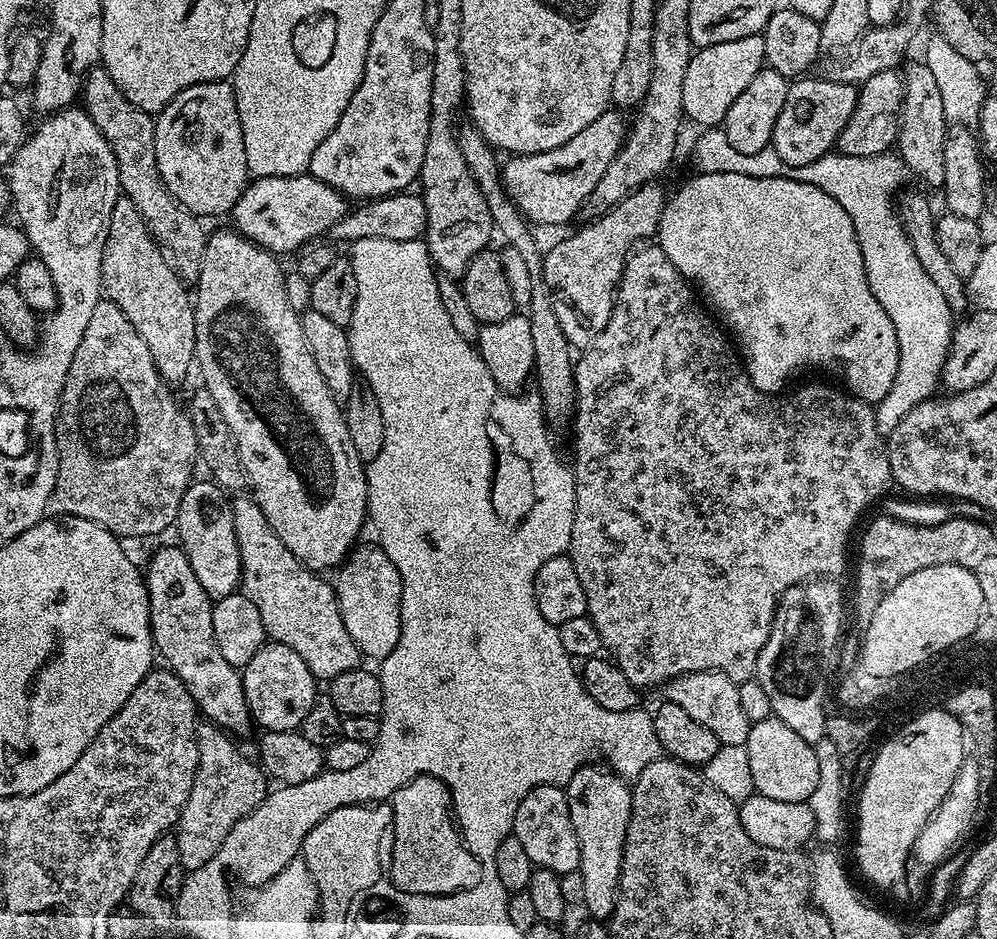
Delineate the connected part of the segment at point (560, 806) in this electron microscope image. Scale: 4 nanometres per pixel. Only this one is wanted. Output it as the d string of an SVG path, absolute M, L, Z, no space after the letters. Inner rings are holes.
M543 784L530 790L515 810L512 833L525 847L535 867L548 869L559 876L579 869L581 844L570 821L567 791L561 785Z

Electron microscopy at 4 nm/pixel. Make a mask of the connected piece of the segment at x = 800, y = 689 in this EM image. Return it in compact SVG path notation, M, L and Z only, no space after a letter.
M813 578L803 584L795 584L793 588L784 592L779 604L776 605L766 646L762 646L762 654L758 654L754 677L770 698L772 716L786 722L786 726L790 726L790 730L794 730L798 738L813 746L819 740L825 739L824 731L830 715L828 683L840 668L840 631L844 628L844 596L836 583L837 581L832 578Z

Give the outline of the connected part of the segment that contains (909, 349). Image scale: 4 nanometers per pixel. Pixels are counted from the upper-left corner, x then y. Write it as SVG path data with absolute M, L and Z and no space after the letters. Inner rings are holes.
M712 126L701 132L704 133L696 140L696 164L700 172L733 172L754 178L781 176L790 178L794 182L806 182L818 186L818 190L826 190L826 194L830 194L830 198L834 198L834 202L838 202L838 206L842 206L846 214L850 214L850 222L854 222L858 246L862 250L862 262L866 266L866 278L870 282L870 290L874 290L874 298L882 302L882 310L890 314L890 322L894 322L894 334L898 334L898 350L900 351L898 374L894 378L894 386L890 386L890 394L886 394L886 398L882 398L880 403L875 405L878 430L883 436L889 436L894 426L898 426L898 422L902 422L902 418L910 414L914 406L918 406L935 393L932 391L935 390L936 384L938 388L944 363L948 357L948 348L952 344L954 327L952 307L946 302L942 290L934 286L934 278L930 278L930 274L922 270L922 262L918 260L918 254L914 252L914 246L910 244L904 223L900 220L898 204L894 197L905 187L904 179L909 179L910 176L903 160L891 151L886 151L881 156L854 158L833 150L827 152L822 158L814 158L814 162L806 162L806 166L790 166L782 162L782 158L778 158L778 154L770 146L758 150L758 154L742 154L742 150L734 150L734 146L730 146L730 138L726 138L723 127Z

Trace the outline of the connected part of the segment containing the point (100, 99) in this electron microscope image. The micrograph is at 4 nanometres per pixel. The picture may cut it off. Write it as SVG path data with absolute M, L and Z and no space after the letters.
M102 66L89 70L84 78L82 89L82 107L88 117L98 126L102 138L110 142L110 150L114 150L114 158L118 162L118 178L123 199L134 202L138 214L142 214L148 233L156 239L156 245L164 253L168 263L176 269L176 273L185 282L195 282L200 278L200 267L208 249L209 233L204 232L201 217L195 216L170 190L166 190L166 182L162 182L162 174L158 170L158 158L154 150L156 137L156 121L153 113L144 112L118 86L114 78Z

